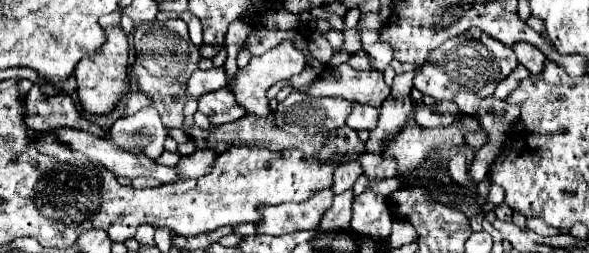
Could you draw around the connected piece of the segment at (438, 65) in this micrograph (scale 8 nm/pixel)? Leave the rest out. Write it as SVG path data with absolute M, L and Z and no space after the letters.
M471 28L461 36L449 38L443 46L431 52L431 58L415 74L413 84L419 92L435 100L453 100L457 92L475 92L477 96L491 96L497 84L509 76L517 66L517 58L505 44L489 34Z

